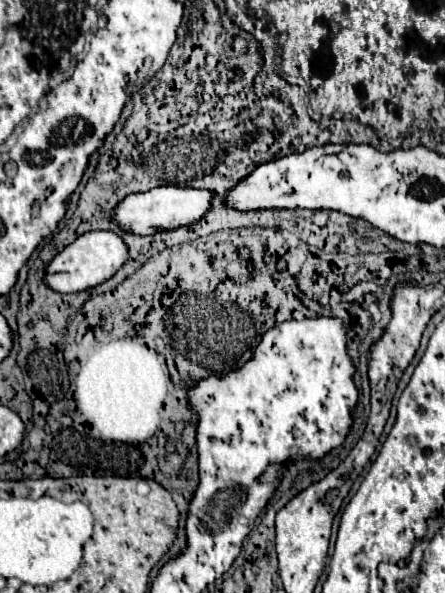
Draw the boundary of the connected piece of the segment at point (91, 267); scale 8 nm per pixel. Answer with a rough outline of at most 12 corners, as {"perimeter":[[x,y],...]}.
{"perimeter":[[86,232],[46,266],[54,292],[108,280],[128,258],[114,232]]}

